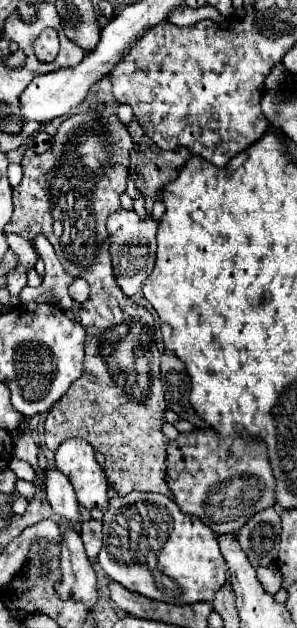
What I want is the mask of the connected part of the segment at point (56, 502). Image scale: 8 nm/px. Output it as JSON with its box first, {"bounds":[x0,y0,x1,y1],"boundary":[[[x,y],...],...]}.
{"bounds":[45,466,79,522],"boundary":[[[55,466],[45,468],[45,492],[47,500],[55,514],[67,518],[69,522],[79,522],[79,506],[75,498],[75,490],[69,478]]]}

